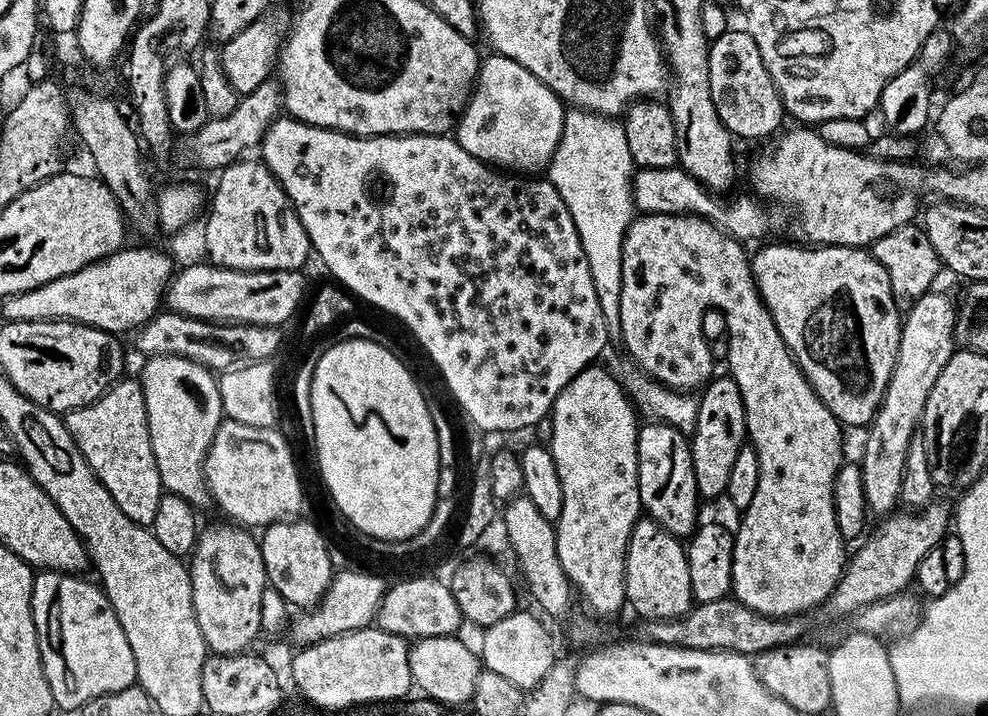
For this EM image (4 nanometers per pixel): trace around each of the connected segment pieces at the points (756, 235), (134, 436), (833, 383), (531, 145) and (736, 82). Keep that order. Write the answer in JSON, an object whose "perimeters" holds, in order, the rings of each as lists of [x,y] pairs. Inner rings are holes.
{"perimeters":[[[[642,168],[632,177],[632,203],[641,213],[649,212],[679,212],[702,216],[712,221],[716,227],[728,236],[741,242],[760,240],[764,236],[764,220],[760,217],[760,208],[751,195],[740,196],[729,204],[723,204],[723,199],[717,198],[703,184],[699,184],[683,168]]],[[[121,379],[93,404],[67,413],[66,423],[78,450],[102,486],[110,490],[114,502],[118,502],[118,510],[122,510],[122,514],[135,524],[151,526],[154,514],[158,514],[162,489],[154,450],[150,450],[146,402],[139,379]]],[[[772,244],[769,248],[762,249],[757,256],[753,255],[750,263],[752,265],[752,277],[756,279],[756,289],[760,291],[760,296],[768,308],[768,313],[774,318],[774,322],[778,326],[778,334],[782,334],[788,351],[792,353],[796,364],[803,370],[806,379],[811,382],[812,389],[816,392],[816,397],[835,414],[841,425],[871,425],[872,419],[876,417],[877,410],[880,409],[880,403],[884,400],[884,395],[890,382],[890,374],[896,365],[902,323],[901,305],[898,303],[895,294],[892,293],[890,278],[886,274],[886,270],[874,259],[871,251],[864,248],[841,248],[839,246],[800,247],[804,248],[795,248],[792,244]]],[[[492,54],[489,60],[487,57],[480,65],[480,74],[476,77],[472,99],[468,101],[468,107],[454,129],[454,139],[471,156],[489,166],[515,170],[520,174],[540,174],[552,163],[552,155],[562,134],[565,111],[560,97],[555,96],[538,77],[530,74],[526,66],[514,62],[509,56]]],[[[729,30],[722,34],[722,38],[711,41],[708,45],[708,65],[714,110],[718,110],[722,126],[726,126],[733,137],[760,140],[763,136],[771,137],[781,131],[780,123],[786,120],[786,113],[780,91],[774,86],[766,70],[766,62],[762,62],[762,54],[747,30]]]]}

